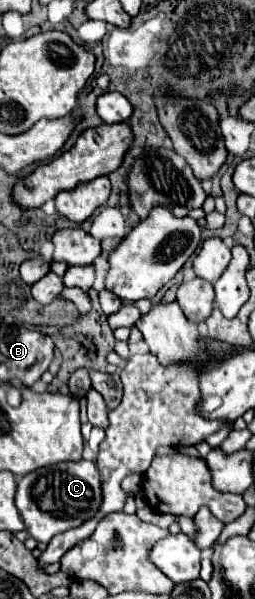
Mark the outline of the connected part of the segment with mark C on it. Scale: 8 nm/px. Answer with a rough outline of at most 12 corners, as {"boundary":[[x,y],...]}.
{"boundary":[[90,460],[22,476],[16,506],[42,544],[100,510]]}

